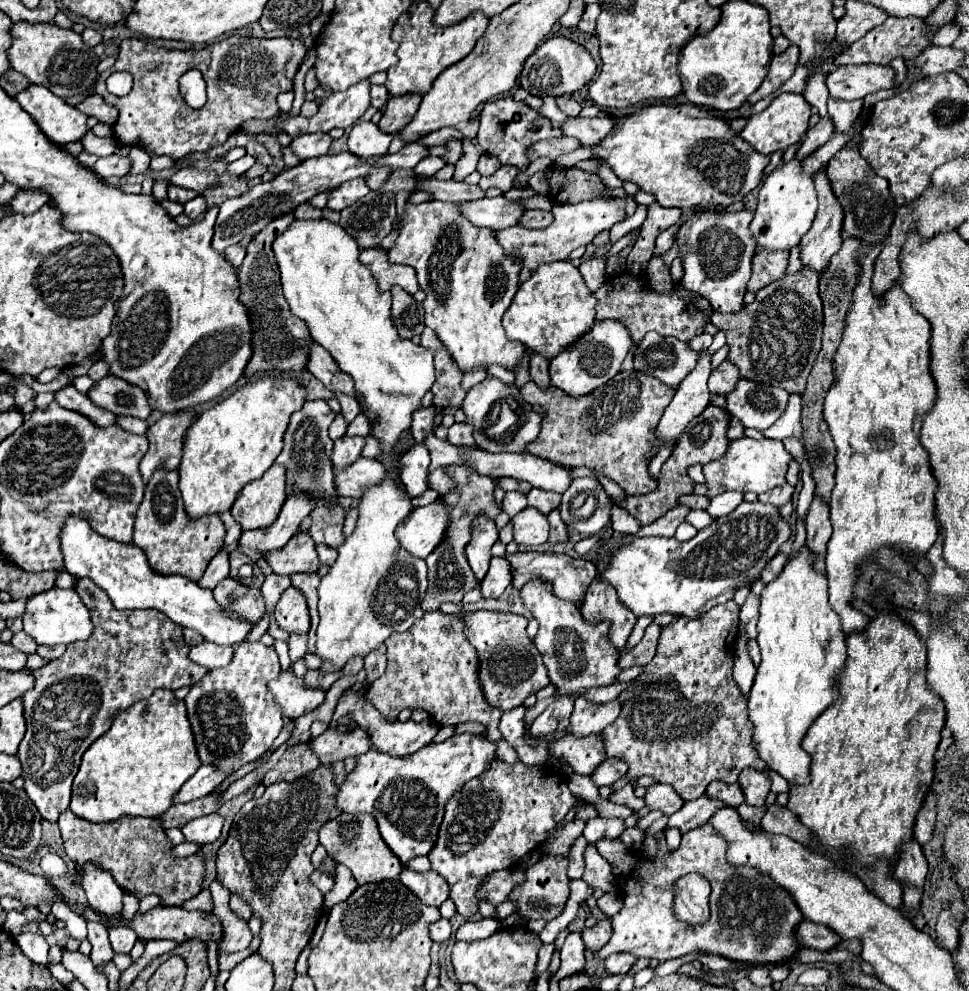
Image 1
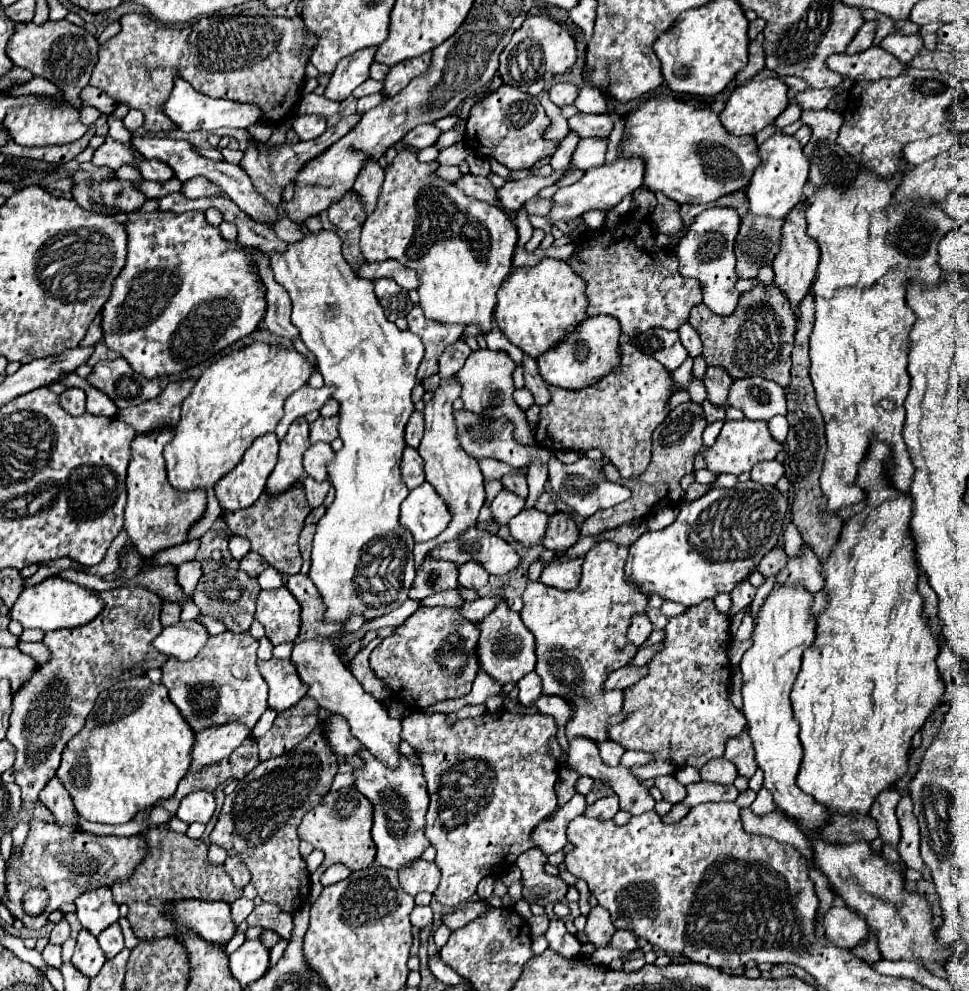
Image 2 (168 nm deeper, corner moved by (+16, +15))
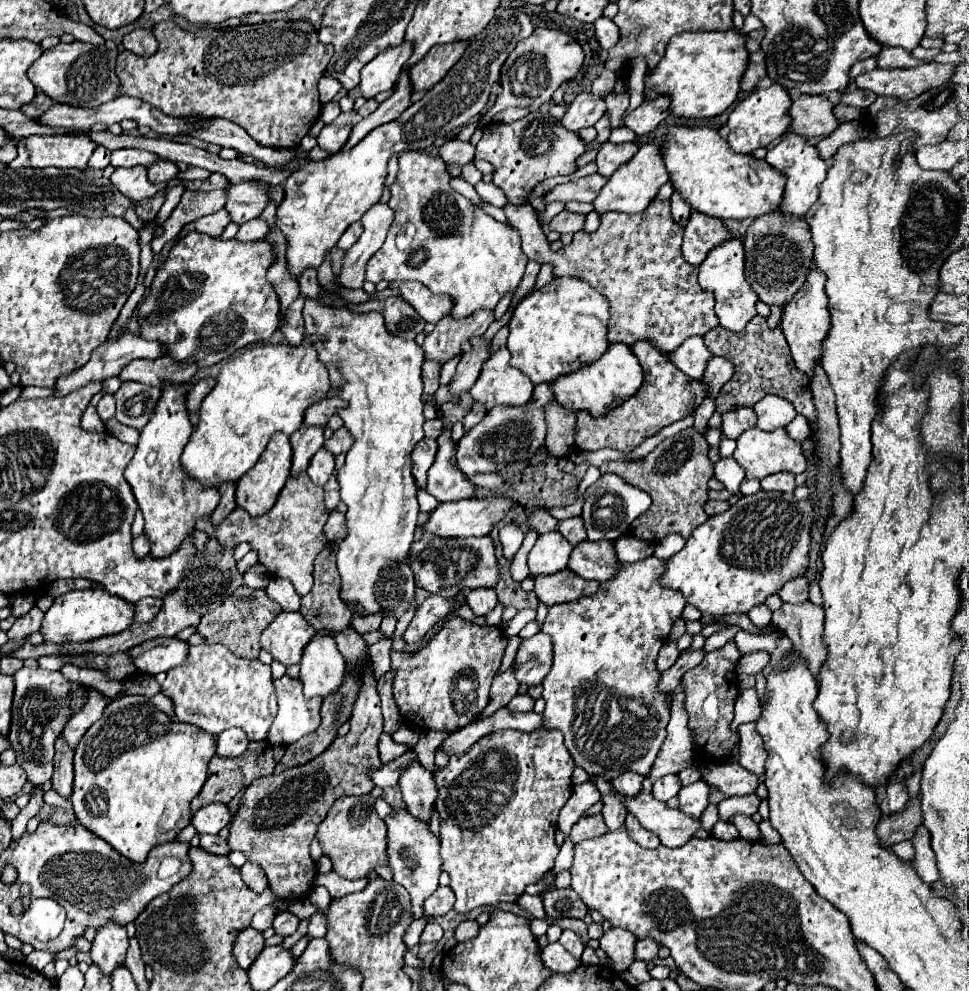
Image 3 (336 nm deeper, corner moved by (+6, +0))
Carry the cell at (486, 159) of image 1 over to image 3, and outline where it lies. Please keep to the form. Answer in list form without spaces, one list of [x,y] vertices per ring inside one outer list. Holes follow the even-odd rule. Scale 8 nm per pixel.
[[[478,182],[476,186],[476,192],[478,192],[478,196],[482,196],[486,202],[490,202],[492,206],[504,206],[506,204],[506,196],[504,196],[504,192],[498,188],[498,186],[494,186],[494,184],[486,184],[486,182]]]

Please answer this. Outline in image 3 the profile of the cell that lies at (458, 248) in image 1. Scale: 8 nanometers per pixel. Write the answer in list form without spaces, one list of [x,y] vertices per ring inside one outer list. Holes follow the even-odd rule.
[[[404,152],[400,156],[400,170],[396,182],[390,186],[392,198],[388,202],[396,216],[384,246],[366,264],[366,280],[374,284],[382,280],[418,280],[434,294],[450,296],[454,302],[450,316],[460,320],[476,310],[494,310],[504,294],[514,292],[522,280],[528,256],[520,248],[518,230],[494,220],[462,194],[454,192],[454,188],[448,184],[448,176],[446,164],[440,158],[428,156],[426,152]]]

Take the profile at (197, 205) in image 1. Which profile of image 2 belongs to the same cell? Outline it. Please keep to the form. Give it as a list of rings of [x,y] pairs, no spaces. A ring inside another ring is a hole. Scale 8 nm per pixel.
[[[194,177],[192,181],[186,181],[182,187],[182,193],[188,199],[196,199],[196,197],[208,197],[208,195],[218,195],[222,193],[222,189],[218,185],[214,185],[212,181],[208,181],[206,177]]]

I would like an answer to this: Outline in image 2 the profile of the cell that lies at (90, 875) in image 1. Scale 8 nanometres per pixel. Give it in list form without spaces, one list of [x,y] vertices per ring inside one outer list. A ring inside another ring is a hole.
[[[96,889],[92,893],[84,893],[76,899],[78,919],[86,931],[98,937],[104,929],[118,921],[118,905],[112,899],[110,889]]]

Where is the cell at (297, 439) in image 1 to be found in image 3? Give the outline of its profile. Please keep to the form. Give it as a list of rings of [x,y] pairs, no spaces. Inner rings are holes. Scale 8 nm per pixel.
[[[324,398],[320,400],[318,404],[310,406],[304,414],[304,424],[306,426],[326,426],[328,424],[328,418],[338,410],[342,408],[344,402],[340,398]]]

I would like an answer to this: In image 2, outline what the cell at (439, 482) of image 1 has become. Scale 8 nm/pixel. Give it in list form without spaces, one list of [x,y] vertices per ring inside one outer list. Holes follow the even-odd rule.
[[[452,375],[450,379],[440,381],[438,389],[434,391],[434,397],[426,403],[426,407],[422,411],[422,415],[424,415],[424,437],[422,437],[422,443],[418,447],[418,453],[424,459],[426,481],[436,489],[436,493],[442,495],[442,499],[452,509],[452,521],[450,521],[448,529],[438,537],[414,545],[413,555],[416,571],[422,565],[423,558],[430,549],[444,543],[444,541],[454,541],[460,533],[464,533],[464,529],[474,525],[476,519],[478,519],[476,513],[484,505],[484,477],[482,477],[480,465],[478,465],[476,459],[468,457],[464,453],[464,449],[460,449],[456,429],[454,429],[452,401],[458,399],[458,397],[460,397],[460,383]]]

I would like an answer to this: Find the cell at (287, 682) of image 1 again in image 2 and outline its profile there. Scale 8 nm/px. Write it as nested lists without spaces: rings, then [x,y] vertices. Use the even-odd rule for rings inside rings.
[[[286,659],[258,661],[258,669],[270,687],[268,705],[276,713],[294,707],[308,691],[308,685],[304,685],[300,677],[296,677],[294,665],[290,665],[290,661]]]

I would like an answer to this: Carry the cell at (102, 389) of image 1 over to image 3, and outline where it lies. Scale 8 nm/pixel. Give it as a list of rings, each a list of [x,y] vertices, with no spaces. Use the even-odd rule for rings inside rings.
[[[122,382],[120,390],[114,394],[116,398],[116,420],[142,430],[162,396],[162,388],[146,386],[140,382]]]

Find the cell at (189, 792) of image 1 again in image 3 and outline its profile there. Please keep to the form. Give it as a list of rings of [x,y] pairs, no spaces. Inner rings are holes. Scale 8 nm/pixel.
[[[230,728],[226,732],[222,732],[218,738],[216,738],[216,754],[220,758],[236,758],[240,754],[244,754],[244,750],[248,748],[248,736],[246,732],[242,732],[240,728]]]

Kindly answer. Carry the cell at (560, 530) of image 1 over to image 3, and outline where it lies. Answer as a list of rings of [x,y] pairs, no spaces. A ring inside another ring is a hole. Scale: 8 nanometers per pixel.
[[[584,540],[582,544],[574,546],[568,568],[582,578],[592,578],[602,582],[616,574],[616,570],[620,568],[620,562],[610,542]]]

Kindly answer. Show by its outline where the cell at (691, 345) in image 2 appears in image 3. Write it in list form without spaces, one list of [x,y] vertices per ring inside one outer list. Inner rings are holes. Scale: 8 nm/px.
[[[712,356],[706,364],[706,372],[702,378],[702,384],[708,386],[708,396],[716,398],[720,388],[732,378],[732,374],[734,374],[734,364],[730,360]]]

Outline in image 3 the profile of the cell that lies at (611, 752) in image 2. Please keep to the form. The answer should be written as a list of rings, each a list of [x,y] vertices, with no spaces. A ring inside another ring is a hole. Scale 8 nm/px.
[[[624,772],[622,776],[618,776],[618,778],[612,780],[612,786],[614,786],[618,792],[626,794],[626,796],[634,796],[634,794],[640,792],[642,780],[644,780],[644,776],[638,776],[638,774],[634,774],[634,772]]]

